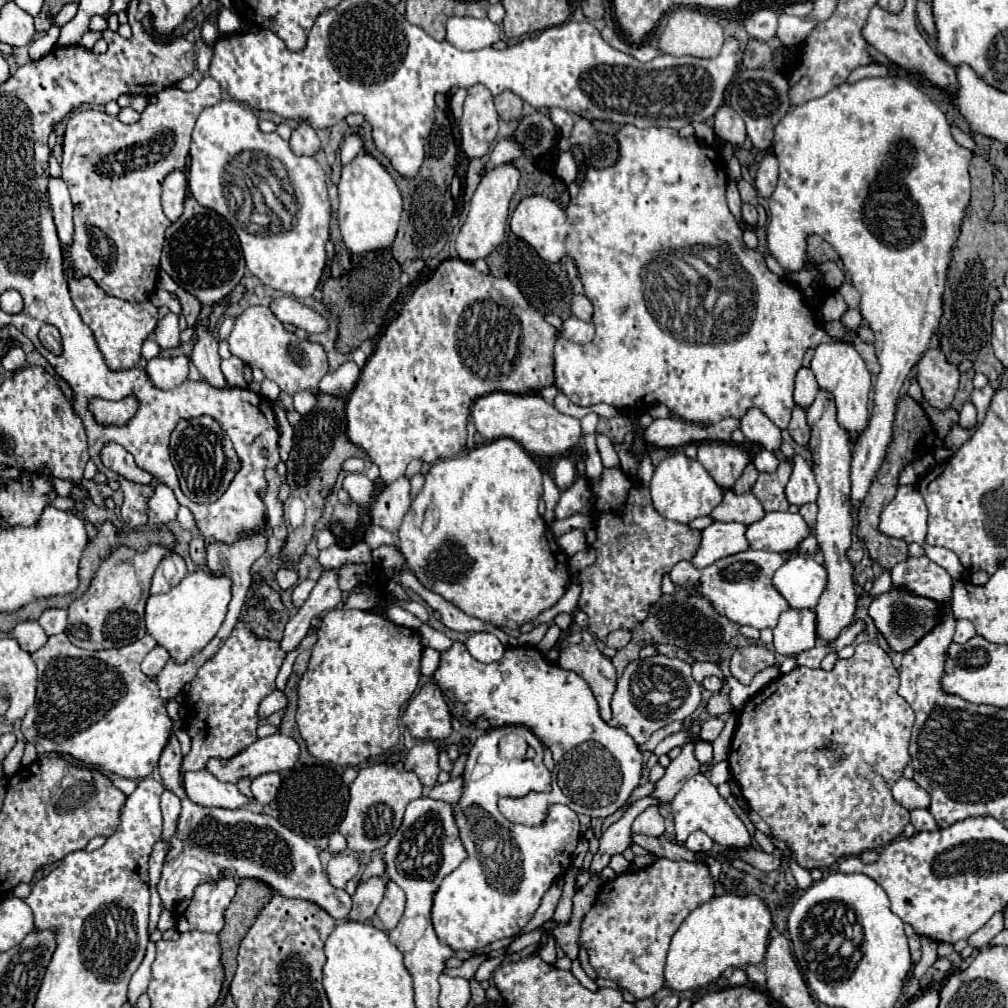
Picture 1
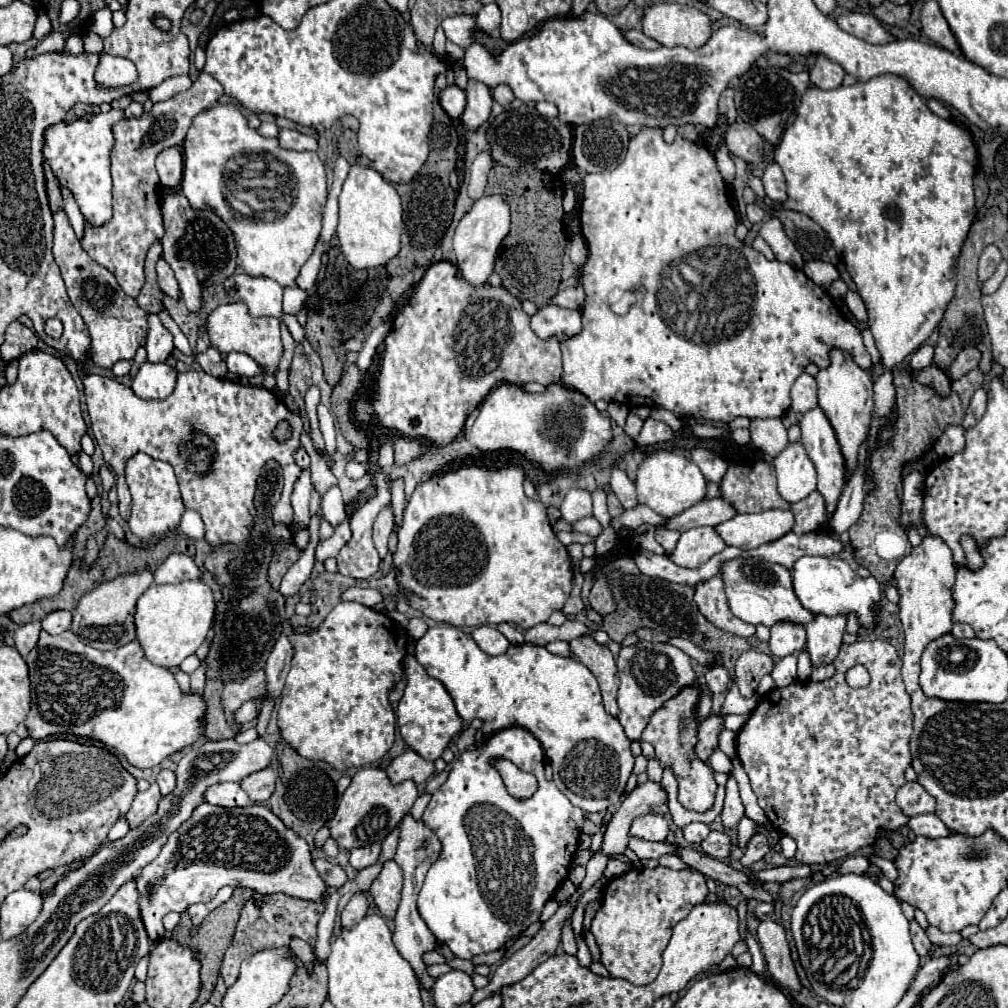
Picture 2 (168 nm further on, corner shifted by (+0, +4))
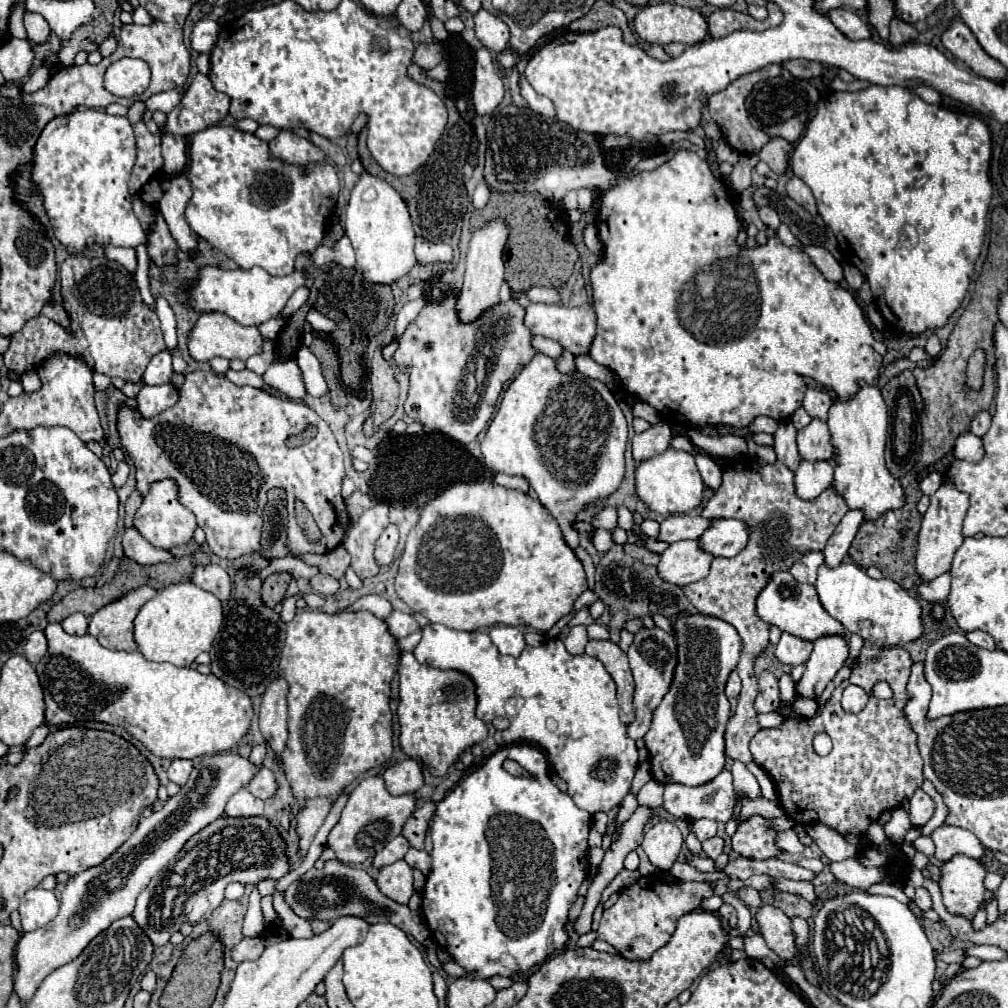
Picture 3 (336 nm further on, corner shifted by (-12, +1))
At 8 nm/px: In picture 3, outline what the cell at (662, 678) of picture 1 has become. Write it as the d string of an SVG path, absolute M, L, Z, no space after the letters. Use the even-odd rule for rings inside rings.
M640 628L634 634L634 642L628 648L628 660L630 660L630 670L634 674L636 682L636 692L634 692L634 710L636 710L636 720L628 726L628 736L632 740L642 738L652 722L652 710L660 704L664 694L668 692L674 676L674 666L676 666L676 642L674 636L660 630L660 628Z

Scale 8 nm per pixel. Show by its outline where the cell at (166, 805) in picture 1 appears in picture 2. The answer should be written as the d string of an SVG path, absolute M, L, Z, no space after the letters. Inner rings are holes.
M162 769L162 771L158 773L158 777L156 777L156 783L158 783L158 787L160 787L162 797L166 797L168 793L172 793L172 791L176 789L176 775L174 775L172 771L168 771L168 769Z

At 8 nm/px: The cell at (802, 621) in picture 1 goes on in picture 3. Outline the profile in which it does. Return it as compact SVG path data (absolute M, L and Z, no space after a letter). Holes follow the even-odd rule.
M782 632L780 642L776 644L774 656L782 664L796 666L796 664L804 664L808 660L810 652L812 652L812 642L806 642L806 640L800 640L788 632Z

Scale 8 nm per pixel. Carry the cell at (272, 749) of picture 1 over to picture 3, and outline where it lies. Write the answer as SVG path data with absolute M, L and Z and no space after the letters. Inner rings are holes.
M236 752L202 756L182 790L168 798L168 802L158 812L142 818L132 836L104 864L72 876L62 890L58 916L44 928L22 934L16 946L14 992L20 996L20 1000L28 1002L50 972L72 962L112 922L130 916L134 912L136 896L148 886L148 882L172 858L176 858L190 836L224 814L228 798L246 786L258 770L260 766L250 764L248 758L242 758Z

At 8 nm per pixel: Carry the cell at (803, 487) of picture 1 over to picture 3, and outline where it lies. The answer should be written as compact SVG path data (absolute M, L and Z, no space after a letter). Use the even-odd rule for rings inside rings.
M802 460L800 468L796 470L796 494L802 500L814 500L826 488L832 486L832 464L830 462L808 462Z

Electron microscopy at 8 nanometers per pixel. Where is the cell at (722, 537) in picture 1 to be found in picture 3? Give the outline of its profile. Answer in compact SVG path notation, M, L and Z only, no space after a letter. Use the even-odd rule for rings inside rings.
M682 540L670 544L658 562L658 576L670 584L686 586L702 580L714 558L700 548L698 540Z

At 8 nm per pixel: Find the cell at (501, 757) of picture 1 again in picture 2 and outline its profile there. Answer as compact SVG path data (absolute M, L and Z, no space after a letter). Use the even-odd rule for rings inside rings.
M522 727L496 731L486 737L480 747L460 753L458 759L450 763L448 781L432 795L422 817L424 823L440 837L442 853L424 879L418 909L434 937L440 943L446 943L460 959L472 959L474 955L496 951L508 939L520 935L530 923L538 921L546 901L568 877L568 869L582 835L582 823L586 819L584 811L574 807L566 795L562 795L560 789L544 777L542 745ZM494 759L508 759L520 771L532 773L538 779L538 791L532 799L518 801L506 793L500 771L492 765Z

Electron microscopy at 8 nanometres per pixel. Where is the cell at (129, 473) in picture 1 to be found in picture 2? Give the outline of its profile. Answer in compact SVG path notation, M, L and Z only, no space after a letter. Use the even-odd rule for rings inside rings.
M136 453L126 462L125 478L134 501L132 515L128 519L128 525L134 535L138 535L140 539L152 539L178 527L180 517L184 513L184 503L178 491L174 469L168 463L152 459L146 453Z

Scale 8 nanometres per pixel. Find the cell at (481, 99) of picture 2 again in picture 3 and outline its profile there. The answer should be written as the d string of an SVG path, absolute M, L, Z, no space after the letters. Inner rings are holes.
M480 48L476 52L476 70L474 70L474 88L472 102L478 114L492 114L504 98L504 86L494 70L492 52Z

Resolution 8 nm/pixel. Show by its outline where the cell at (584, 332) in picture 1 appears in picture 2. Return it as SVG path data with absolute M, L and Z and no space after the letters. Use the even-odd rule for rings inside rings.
M558 305L540 307L540 311L532 317L530 325L538 337L548 339L556 335L562 341L580 333L580 311L562 309Z

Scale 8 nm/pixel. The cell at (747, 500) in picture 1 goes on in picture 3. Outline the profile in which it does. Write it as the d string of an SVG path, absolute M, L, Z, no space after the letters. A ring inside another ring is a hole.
M668 516L660 522L660 534L658 540L674 544L678 540L690 540L690 538L698 538L706 528L710 526L710 520L702 518L702 516Z

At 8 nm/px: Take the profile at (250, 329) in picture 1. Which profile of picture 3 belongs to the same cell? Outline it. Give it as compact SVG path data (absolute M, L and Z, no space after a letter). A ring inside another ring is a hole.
M210 312L210 314L202 314L194 328L188 334L188 352L196 362L208 362L214 356L232 360L232 358L240 358L240 360L248 360L252 354L258 354L262 350L262 334L258 332L256 326L240 326L238 322L234 322L232 318L228 318L226 314L218 314L218 312Z

